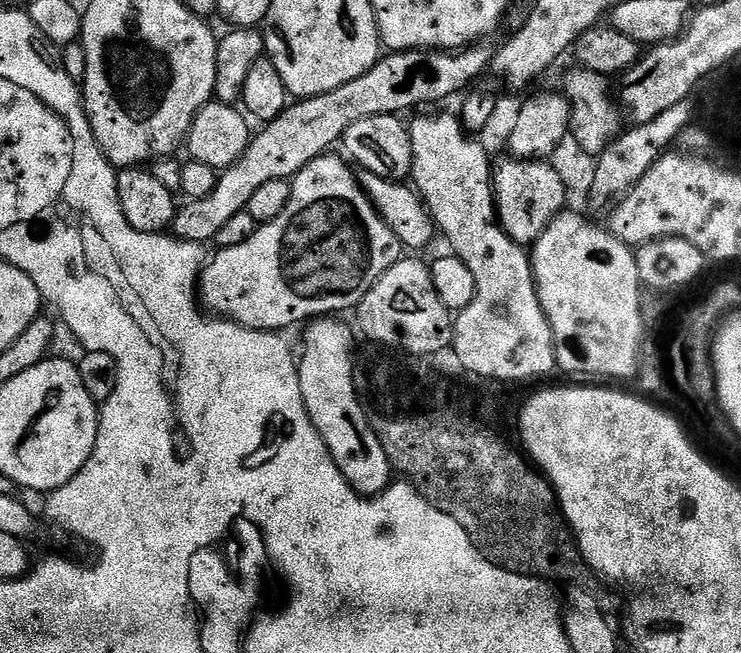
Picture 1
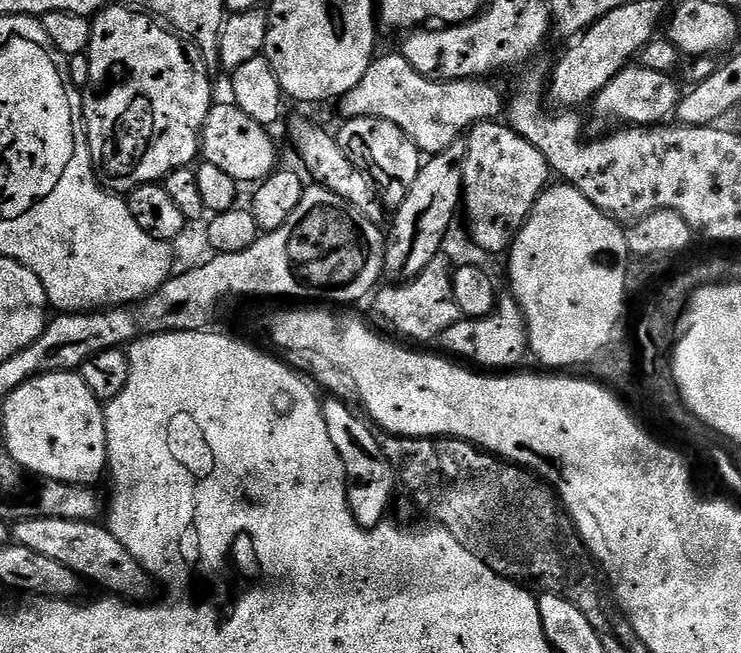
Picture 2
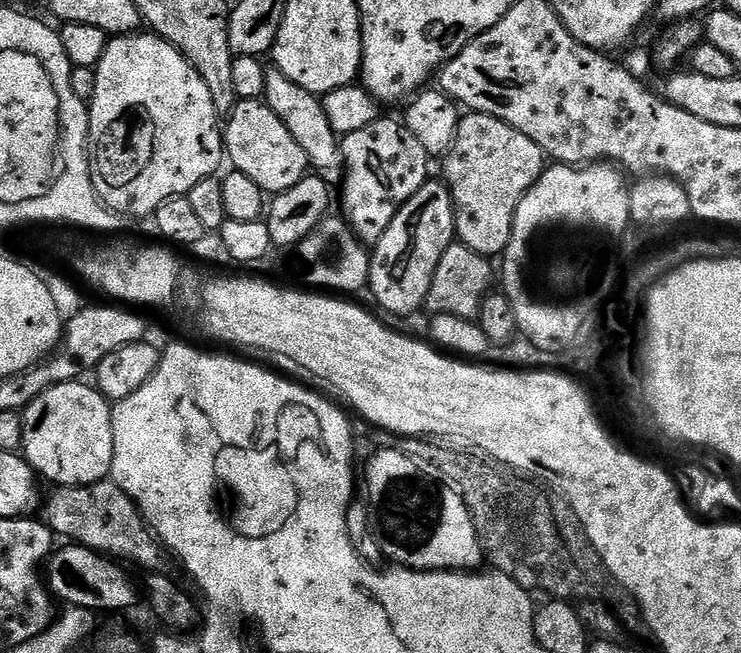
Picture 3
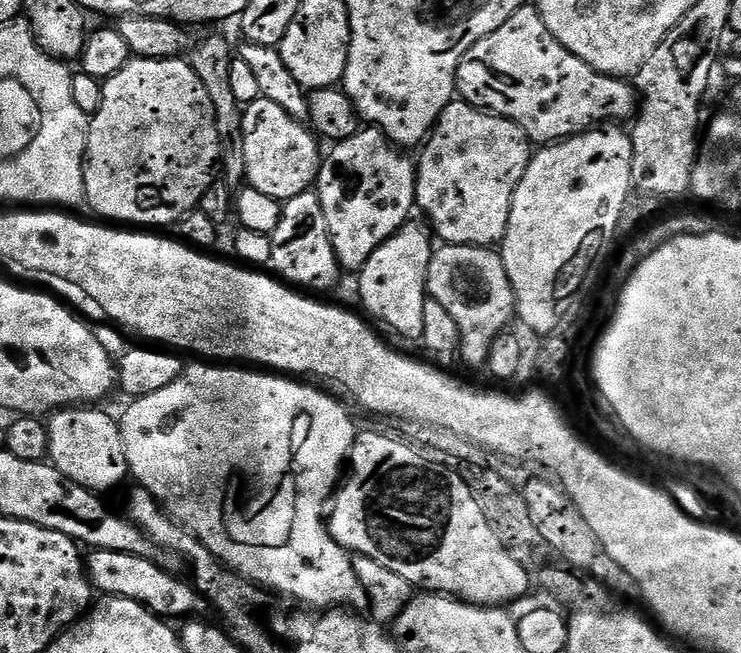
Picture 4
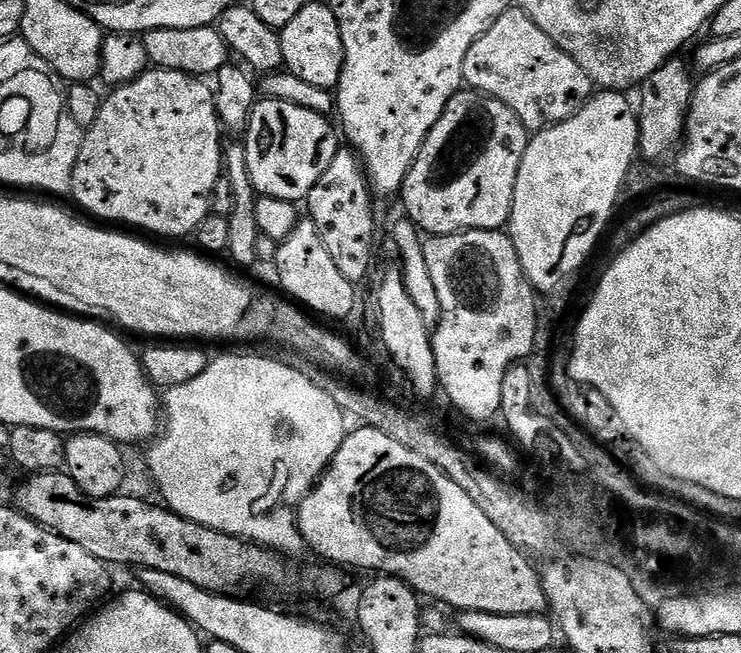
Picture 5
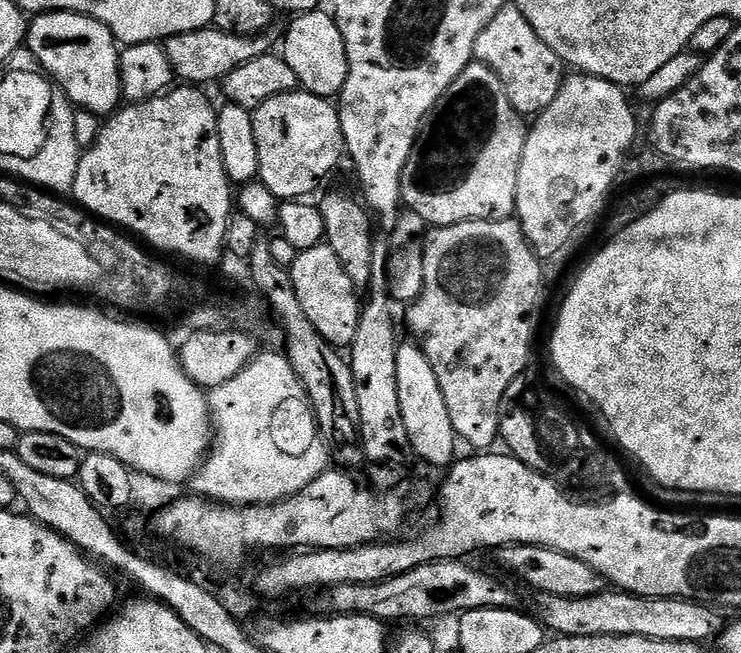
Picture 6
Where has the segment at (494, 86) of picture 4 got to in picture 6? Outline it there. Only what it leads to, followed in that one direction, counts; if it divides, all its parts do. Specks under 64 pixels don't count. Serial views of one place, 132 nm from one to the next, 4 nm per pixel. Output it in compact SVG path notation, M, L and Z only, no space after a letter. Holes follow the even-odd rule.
M505 3L494 18L490 18L490 26L478 34L478 42L474 42L475 59L485 64L502 82L506 90L506 98L514 106L514 110L525 118L535 117L544 112L550 102L558 94L564 84L566 65L564 61L538 38L534 26L526 22L526 14L516 8L515 3Z

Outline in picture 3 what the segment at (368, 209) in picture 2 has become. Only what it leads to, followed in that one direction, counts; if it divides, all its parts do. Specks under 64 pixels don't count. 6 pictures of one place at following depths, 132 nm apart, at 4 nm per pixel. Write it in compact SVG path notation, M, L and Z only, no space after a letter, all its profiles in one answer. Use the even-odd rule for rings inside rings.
M275 66L266 67L266 82L268 85L262 97L264 103L274 110L274 114L278 114L278 118L282 118L294 142L306 150L308 163L318 175L330 186L339 185L344 179L344 154L341 141L326 118L323 99L317 93L298 86L298 82L293 82L291 78L286 78L286 74Z

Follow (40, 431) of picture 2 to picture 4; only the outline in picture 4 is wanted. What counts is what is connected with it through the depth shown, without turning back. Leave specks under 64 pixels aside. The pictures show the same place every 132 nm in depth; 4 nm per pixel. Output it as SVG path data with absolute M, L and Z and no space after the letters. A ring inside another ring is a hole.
M69 406L51 413L48 425L47 459L66 478L78 482L97 494L116 488L130 473L126 462L126 446L122 446L120 425L96 406Z

